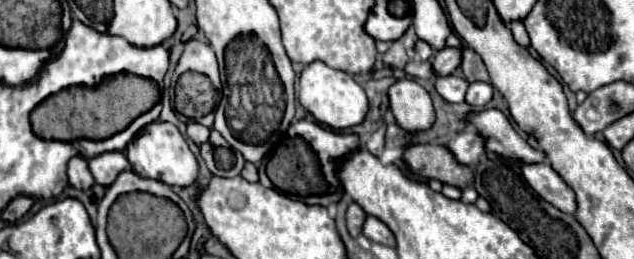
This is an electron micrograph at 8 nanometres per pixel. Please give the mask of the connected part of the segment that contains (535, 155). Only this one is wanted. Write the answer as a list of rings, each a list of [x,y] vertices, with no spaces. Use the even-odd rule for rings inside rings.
[[[484,110],[478,114],[470,114],[470,124],[474,124],[480,134],[486,138],[486,150],[496,152],[508,160],[516,160],[522,164],[544,162],[546,154],[542,150],[532,148],[510,124],[510,120],[500,110]]]

